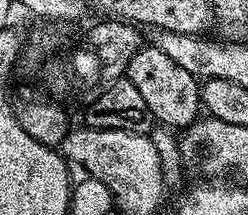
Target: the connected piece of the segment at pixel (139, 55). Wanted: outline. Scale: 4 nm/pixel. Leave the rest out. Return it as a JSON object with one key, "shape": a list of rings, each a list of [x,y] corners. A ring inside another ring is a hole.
{"shape":[[[155,43],[145,44],[134,55],[134,59],[130,59],[126,80],[138,87],[146,107],[150,107],[153,118],[161,126],[180,131],[201,116],[201,82],[194,75],[190,75],[190,71],[178,67],[178,63],[174,63],[174,59],[170,59],[170,55],[166,55],[166,51],[159,49]]]}

